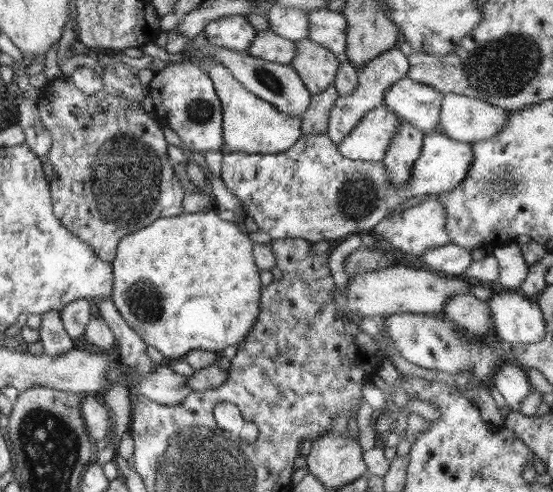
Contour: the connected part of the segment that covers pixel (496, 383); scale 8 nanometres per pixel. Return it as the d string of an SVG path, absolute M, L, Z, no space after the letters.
M505 363L495 374L492 386L499 390L506 405L515 412L521 408L521 402L527 398L527 394L534 390L523 369Z

